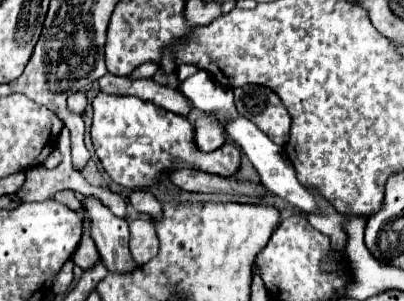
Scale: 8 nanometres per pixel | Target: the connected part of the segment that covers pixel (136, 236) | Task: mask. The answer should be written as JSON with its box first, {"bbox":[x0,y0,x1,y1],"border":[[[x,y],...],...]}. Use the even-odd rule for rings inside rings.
{"bbox":[130,221,158,265],"border":[[[130,221],[130,253],[136,265],[150,261],[158,253],[158,237],[150,221]]]}

